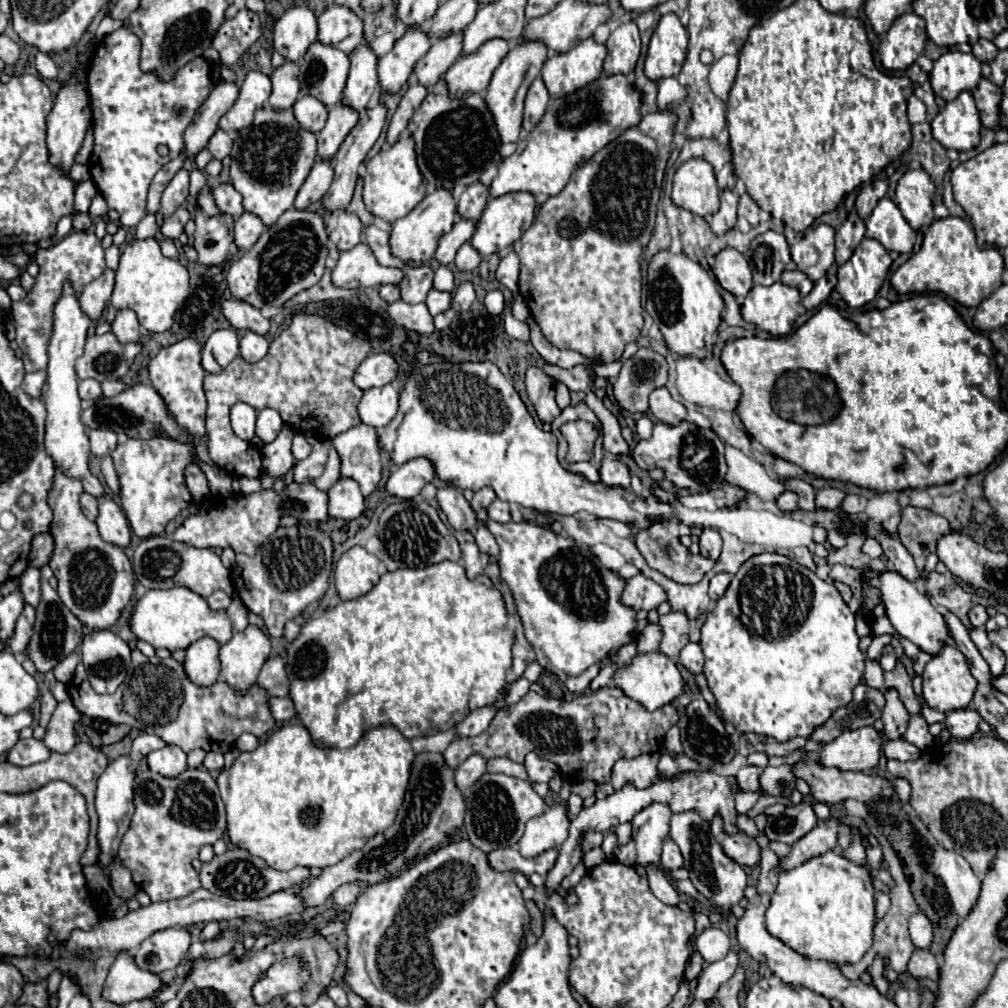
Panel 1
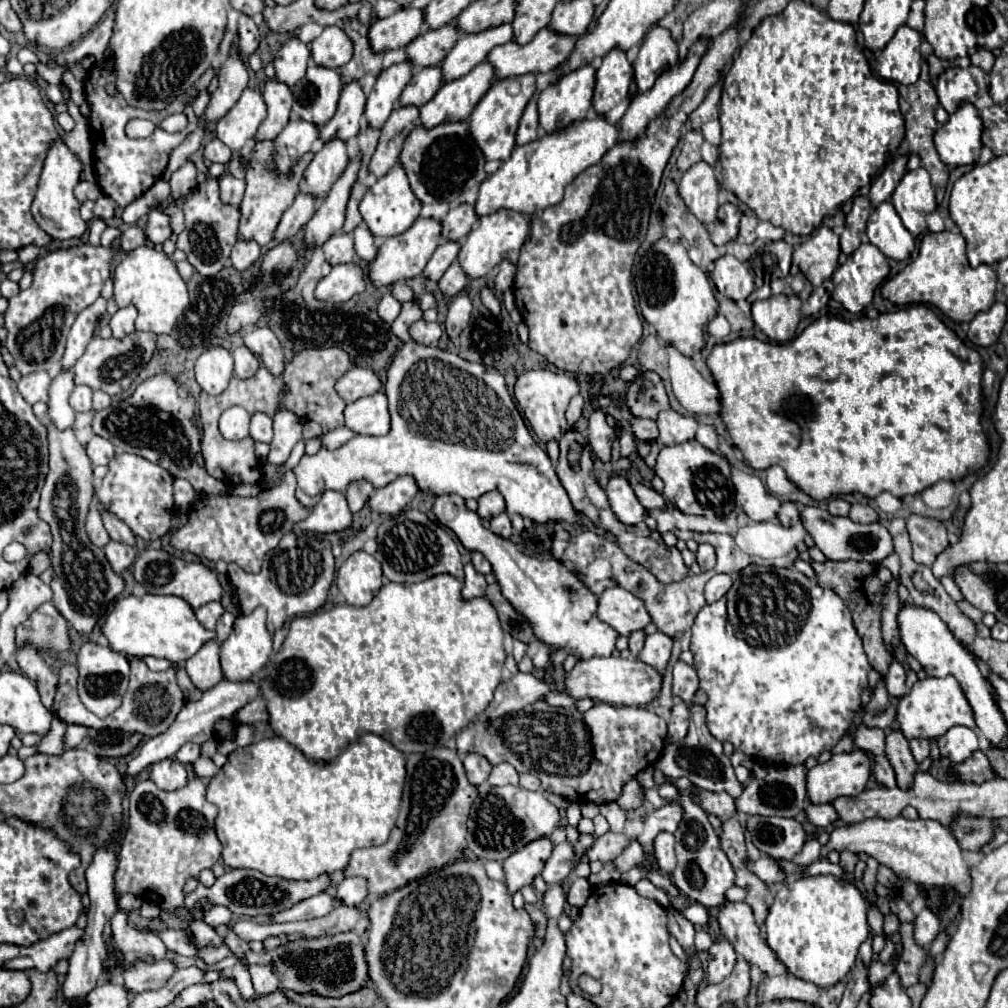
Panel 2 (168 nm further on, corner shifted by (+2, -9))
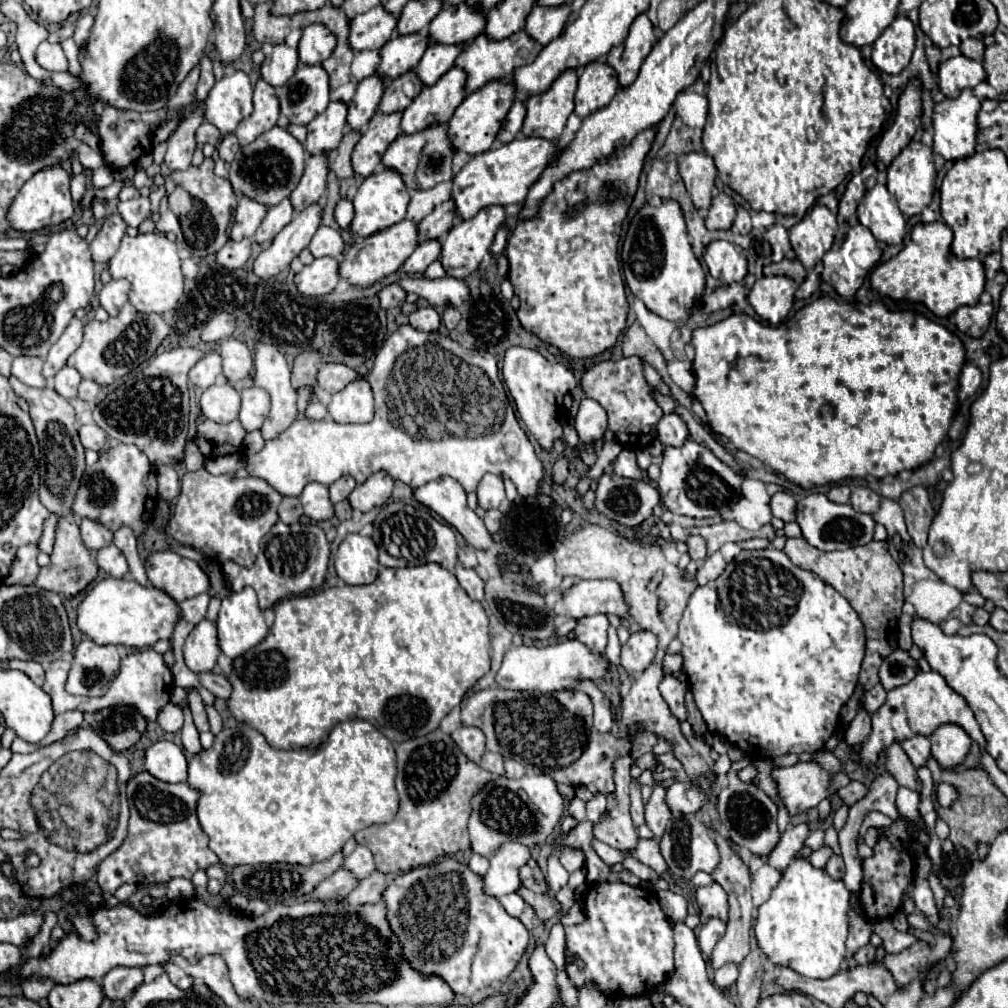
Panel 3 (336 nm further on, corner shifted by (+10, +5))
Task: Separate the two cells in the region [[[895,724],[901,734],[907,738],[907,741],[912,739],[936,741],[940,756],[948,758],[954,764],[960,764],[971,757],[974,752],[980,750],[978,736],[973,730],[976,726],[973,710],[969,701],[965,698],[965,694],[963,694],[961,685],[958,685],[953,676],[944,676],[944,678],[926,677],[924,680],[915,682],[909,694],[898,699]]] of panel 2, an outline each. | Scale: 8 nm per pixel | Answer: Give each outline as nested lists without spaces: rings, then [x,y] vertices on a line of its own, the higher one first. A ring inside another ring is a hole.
[[[953,676],[926,677],[915,682],[909,694],[898,699],[895,724],[907,741],[912,739],[936,741],[953,726],[961,725],[971,729],[976,726],[971,705],[965,698],[961,685],[958,685]]]
[[[953,726],[948,732],[946,732],[941,738],[936,740],[936,745],[938,751],[940,751],[940,756],[943,758],[948,758],[951,763],[960,764],[967,758],[971,757],[974,752],[977,752],[979,749],[977,734],[971,728],[967,726]]]

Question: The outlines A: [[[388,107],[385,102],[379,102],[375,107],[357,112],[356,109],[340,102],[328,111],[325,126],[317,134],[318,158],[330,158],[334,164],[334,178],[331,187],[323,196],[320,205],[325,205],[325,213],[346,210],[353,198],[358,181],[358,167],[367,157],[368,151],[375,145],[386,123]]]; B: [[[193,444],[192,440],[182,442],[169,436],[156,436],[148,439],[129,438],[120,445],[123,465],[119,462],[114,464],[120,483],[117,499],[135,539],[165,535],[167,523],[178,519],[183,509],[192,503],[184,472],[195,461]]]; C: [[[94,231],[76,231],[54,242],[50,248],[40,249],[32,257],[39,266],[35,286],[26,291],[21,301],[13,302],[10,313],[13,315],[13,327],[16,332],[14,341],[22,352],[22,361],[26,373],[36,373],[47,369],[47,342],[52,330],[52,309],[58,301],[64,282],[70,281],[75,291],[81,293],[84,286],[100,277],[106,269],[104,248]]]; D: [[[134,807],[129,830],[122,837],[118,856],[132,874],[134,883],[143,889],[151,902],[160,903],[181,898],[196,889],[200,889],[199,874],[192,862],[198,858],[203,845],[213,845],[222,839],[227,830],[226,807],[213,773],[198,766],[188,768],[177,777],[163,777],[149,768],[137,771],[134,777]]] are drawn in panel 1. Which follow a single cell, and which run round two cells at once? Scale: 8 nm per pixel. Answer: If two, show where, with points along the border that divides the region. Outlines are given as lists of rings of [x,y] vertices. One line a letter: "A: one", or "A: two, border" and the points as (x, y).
A: two, border (359, 112), (356, 123), (344, 137), (331, 159)
B: one
C: one
D: one

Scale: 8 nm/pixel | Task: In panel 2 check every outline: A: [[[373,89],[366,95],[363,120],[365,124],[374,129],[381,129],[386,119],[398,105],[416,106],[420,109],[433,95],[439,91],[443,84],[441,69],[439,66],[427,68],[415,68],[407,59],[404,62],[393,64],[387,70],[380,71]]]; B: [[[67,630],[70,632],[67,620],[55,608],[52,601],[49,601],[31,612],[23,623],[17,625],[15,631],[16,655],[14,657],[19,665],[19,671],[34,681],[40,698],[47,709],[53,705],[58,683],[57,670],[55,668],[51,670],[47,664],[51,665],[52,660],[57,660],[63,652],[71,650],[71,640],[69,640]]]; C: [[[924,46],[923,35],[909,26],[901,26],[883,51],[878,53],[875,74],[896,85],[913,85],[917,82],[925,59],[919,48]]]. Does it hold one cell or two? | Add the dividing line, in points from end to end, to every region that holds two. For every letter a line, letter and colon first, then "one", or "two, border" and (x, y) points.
A: two, border (415, 68), (398, 97), (397, 102), (399, 104)
B: two, border (16, 649), (30, 644), (49, 662)
C: one

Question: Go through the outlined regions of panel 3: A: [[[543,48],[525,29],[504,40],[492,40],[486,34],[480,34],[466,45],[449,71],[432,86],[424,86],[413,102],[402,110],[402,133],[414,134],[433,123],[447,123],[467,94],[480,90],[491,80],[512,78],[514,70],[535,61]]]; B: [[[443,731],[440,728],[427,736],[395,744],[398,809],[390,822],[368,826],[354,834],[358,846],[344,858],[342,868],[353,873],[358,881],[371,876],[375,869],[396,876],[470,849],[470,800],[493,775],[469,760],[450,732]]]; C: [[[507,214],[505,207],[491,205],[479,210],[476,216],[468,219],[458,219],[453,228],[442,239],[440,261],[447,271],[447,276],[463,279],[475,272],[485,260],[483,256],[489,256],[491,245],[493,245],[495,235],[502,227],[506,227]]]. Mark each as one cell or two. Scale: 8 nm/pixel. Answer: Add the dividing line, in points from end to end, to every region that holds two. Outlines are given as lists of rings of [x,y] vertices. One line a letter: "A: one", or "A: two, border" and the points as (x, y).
A: two, border (455, 65), (458, 65), (466, 73), (466, 82), (464, 84), (466, 94)
B: two, border (358, 845), (363, 844), (372, 853), (376, 868)
C: one

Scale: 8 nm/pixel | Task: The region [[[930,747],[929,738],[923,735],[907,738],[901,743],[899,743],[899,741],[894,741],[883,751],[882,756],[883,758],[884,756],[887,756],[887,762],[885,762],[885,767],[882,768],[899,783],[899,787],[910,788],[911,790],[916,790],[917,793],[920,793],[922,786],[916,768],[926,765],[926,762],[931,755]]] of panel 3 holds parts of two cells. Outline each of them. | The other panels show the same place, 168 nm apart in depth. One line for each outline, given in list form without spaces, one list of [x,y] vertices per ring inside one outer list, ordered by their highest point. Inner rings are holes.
[[[916,735],[903,740],[901,743],[906,756],[913,763],[913,766],[923,767],[931,755],[931,744],[927,736]]]
[[[894,741],[888,746],[882,754],[887,756],[887,762],[883,770],[899,783],[899,787],[910,788],[916,790],[917,793],[921,792],[921,780],[917,774],[916,766],[913,766],[909,756],[906,756],[899,741]]]

